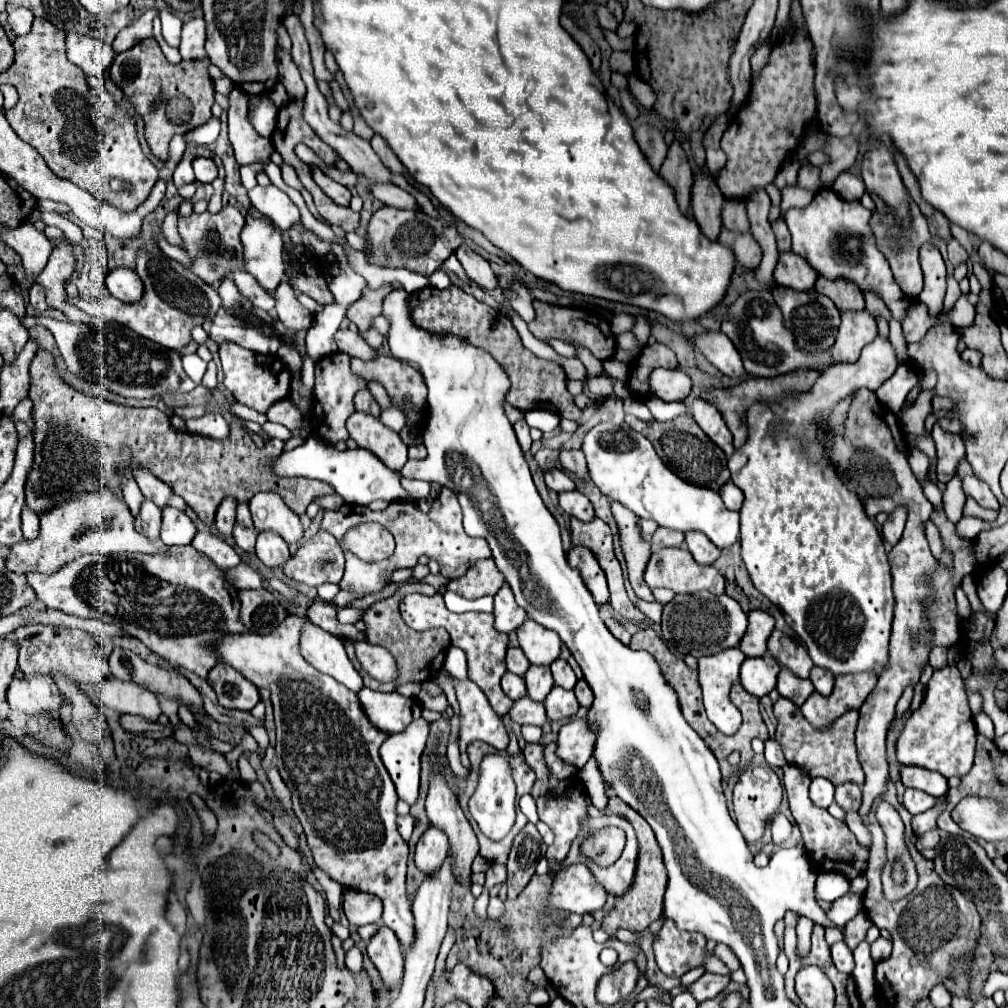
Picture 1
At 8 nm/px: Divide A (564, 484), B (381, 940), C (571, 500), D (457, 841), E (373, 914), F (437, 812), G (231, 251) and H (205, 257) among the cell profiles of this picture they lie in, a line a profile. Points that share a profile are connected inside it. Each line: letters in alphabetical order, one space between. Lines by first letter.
A
B
C
D F
E
G H

